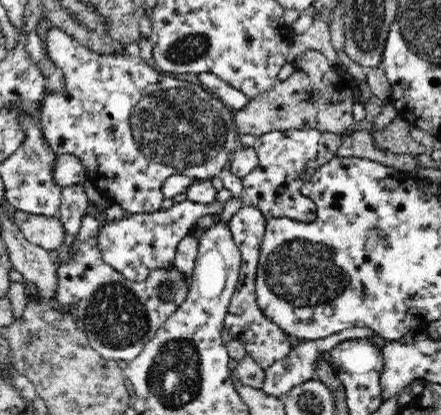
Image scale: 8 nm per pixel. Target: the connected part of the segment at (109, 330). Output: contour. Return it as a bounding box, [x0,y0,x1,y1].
[54,214,191,362]

